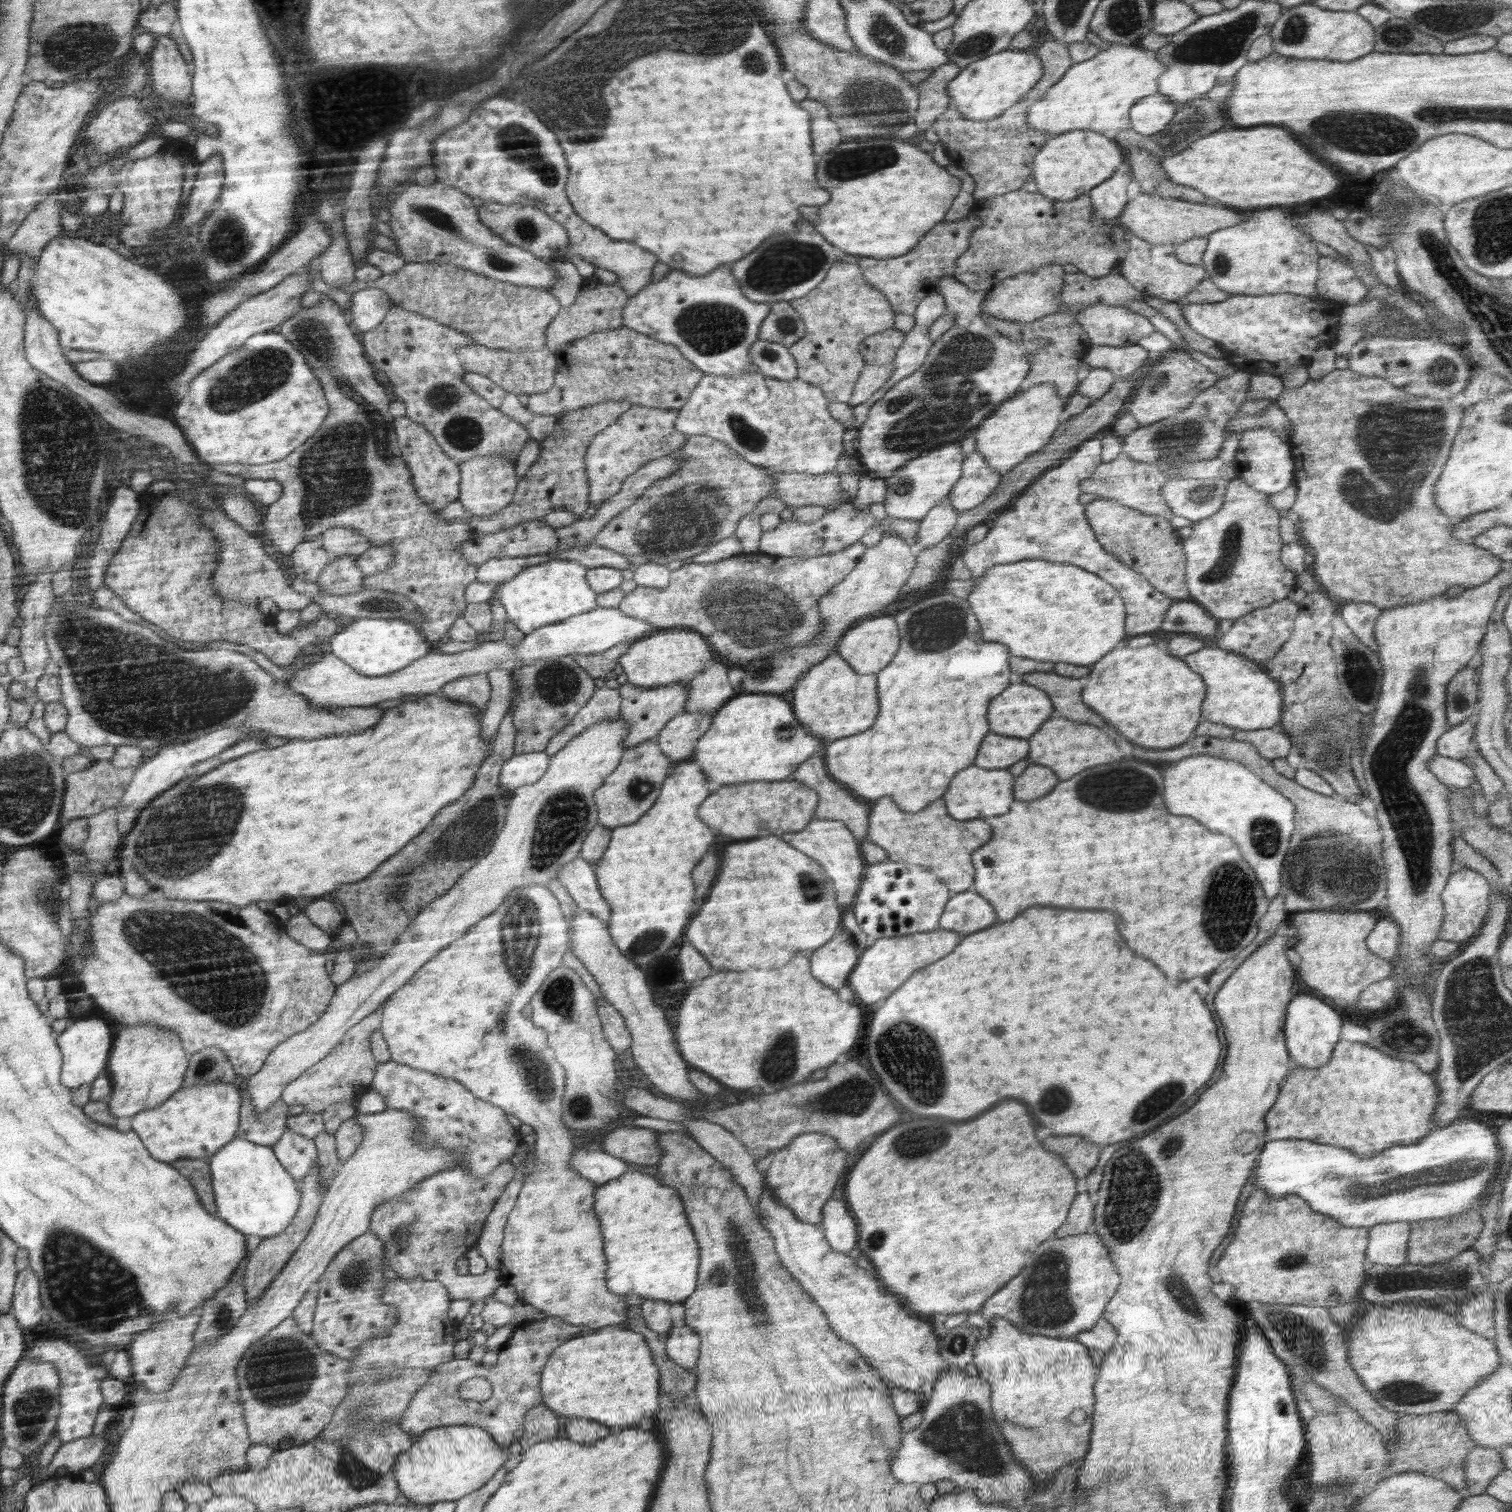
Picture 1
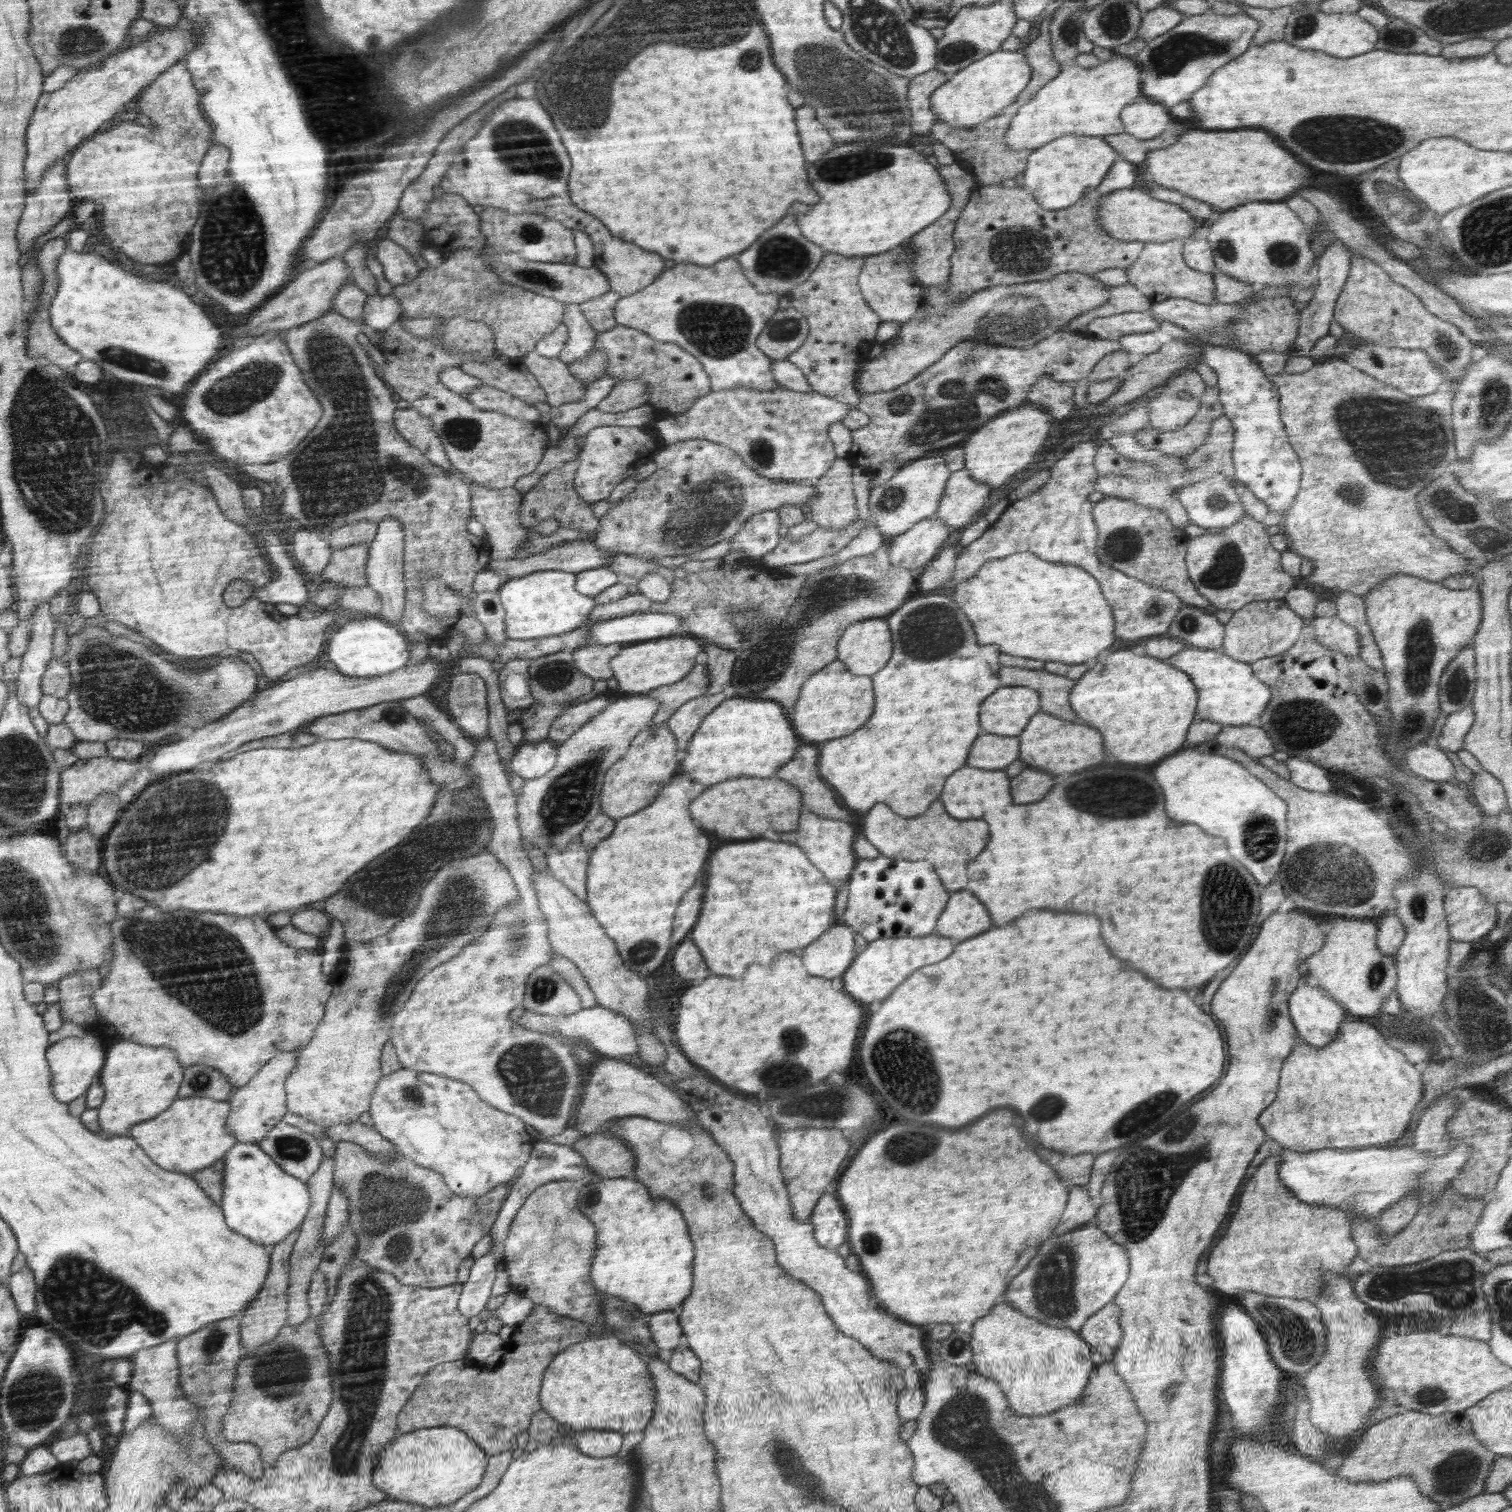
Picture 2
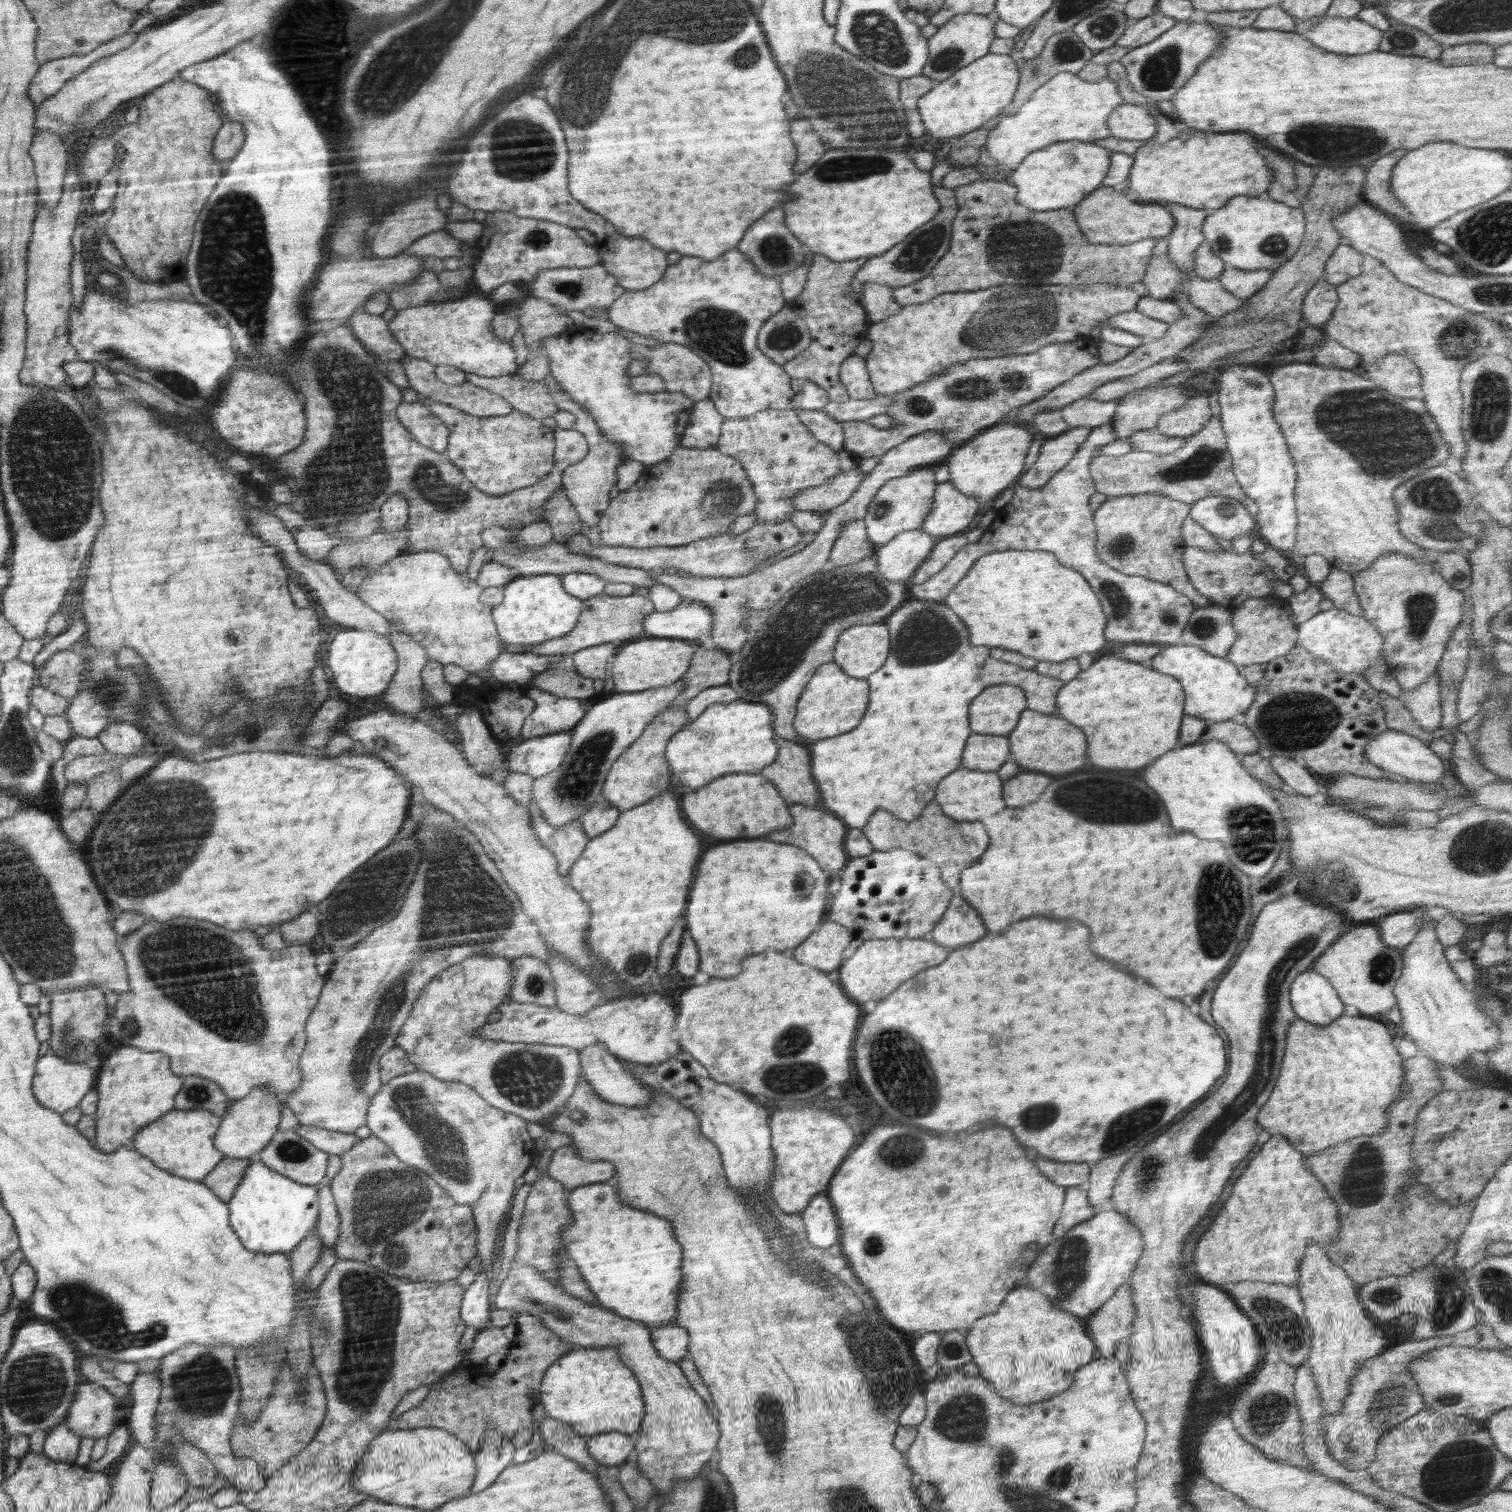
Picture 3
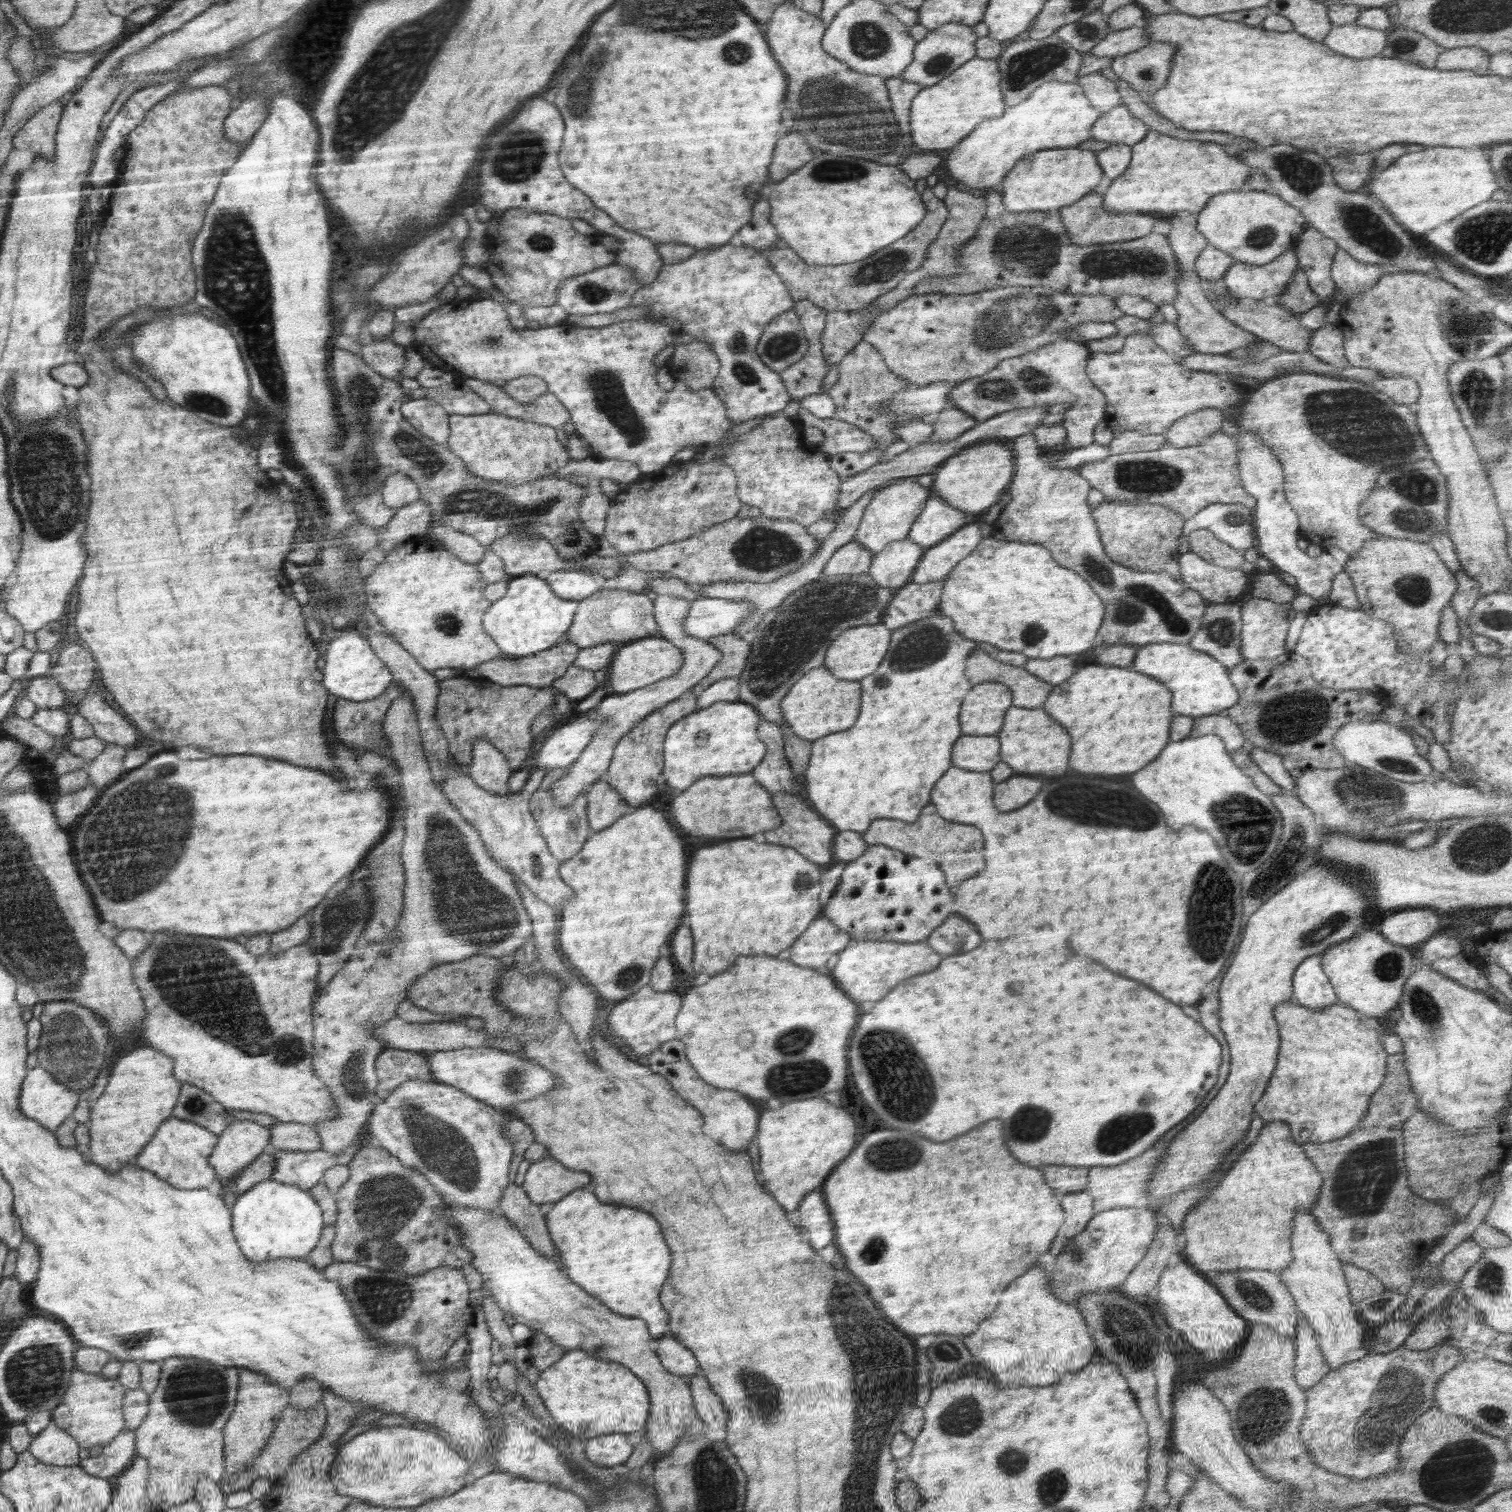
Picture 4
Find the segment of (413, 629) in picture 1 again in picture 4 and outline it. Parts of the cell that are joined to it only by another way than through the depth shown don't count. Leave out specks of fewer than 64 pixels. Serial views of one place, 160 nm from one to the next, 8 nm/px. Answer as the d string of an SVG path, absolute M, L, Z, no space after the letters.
M356 630L344 636L336 636L324 650L326 667L323 670L322 683L331 694L346 700L371 701L390 688L394 680L391 668L375 653L367 638Z

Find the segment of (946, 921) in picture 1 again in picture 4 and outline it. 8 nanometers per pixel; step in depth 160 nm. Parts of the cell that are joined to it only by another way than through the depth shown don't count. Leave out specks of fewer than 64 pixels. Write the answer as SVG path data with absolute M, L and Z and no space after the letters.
M951 914L924 941L942 958L970 952L982 944L976 928L959 914Z

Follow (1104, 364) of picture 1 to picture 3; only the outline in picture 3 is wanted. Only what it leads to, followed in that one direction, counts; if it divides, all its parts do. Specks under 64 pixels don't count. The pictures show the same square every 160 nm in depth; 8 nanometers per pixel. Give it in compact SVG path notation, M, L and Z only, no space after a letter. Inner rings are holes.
M1083 335L1070 342L1049 344L1032 354L973 358L961 364L953 364L924 384L916 384L890 396L893 403L886 414L895 420L891 428L882 430L866 421L841 422L844 431L843 449L856 453L862 459L882 456L907 438L934 429L944 433L953 443L964 443L1014 409L1046 396L1083 370L1100 364L1097 345L1097 341L1090 335ZM849 356L839 365L839 377L850 399L872 398L876 392L869 379L865 358Z

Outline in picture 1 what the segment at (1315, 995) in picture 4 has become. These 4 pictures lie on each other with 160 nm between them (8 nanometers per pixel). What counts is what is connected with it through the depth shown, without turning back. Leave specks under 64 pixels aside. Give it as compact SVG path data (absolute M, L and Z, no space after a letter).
M1305 993L1293 996L1287 1008L1284 1025L1284 1036L1290 1056L1290 1064L1294 1060L1296 1066L1308 1069L1326 1064L1332 1056L1336 1043L1341 1039L1341 1026L1340 1015L1324 1003L1323 999Z

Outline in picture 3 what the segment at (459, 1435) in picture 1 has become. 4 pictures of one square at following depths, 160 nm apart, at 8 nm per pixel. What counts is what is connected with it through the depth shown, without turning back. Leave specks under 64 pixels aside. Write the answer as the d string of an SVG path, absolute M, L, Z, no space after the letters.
M388 1428L371 1440L367 1451L358 1461L359 1465L355 1468L355 1473L351 1476L351 1487L382 1502L412 1506L421 1511L437 1510L448 1501L468 1493L478 1472L475 1454L476 1451L472 1451L463 1439L456 1438L450 1431L444 1429L415 1428L400 1430Z

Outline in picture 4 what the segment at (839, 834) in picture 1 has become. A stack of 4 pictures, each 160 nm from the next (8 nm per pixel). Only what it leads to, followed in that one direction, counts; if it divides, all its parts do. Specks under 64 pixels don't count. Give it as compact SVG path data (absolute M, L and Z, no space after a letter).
M780 791L771 793L771 798L774 800L775 809L780 810L780 814L784 816L784 822L780 825L780 830L768 830L768 834L764 834L766 842L789 846L819 865L828 867L833 864L835 862L833 858L833 838L838 833L837 828L834 828L834 825L820 815L818 811L815 812L808 807L800 796Z

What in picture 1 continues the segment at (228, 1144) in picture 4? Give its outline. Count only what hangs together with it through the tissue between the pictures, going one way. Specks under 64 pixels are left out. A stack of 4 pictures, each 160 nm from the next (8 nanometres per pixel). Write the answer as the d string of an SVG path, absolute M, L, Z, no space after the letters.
M622 717L596 723L591 729L568 741L558 754L550 756L550 768L538 781L514 790L506 804L506 824L490 853L472 866L460 878L460 882L456 882L443 896L420 912L393 946L380 955L381 960L375 966L362 974L352 975L340 985L335 990L327 1012L315 1024L276 1046L259 1073L246 1079L244 1086L248 1088L252 1107L258 1115L262 1115L281 1098L292 1080L322 1061L351 1026L374 1013L392 993L406 985L432 956L436 956L446 944L462 937L475 922L494 912L496 906L503 904L504 897L512 889L548 885L558 878L564 865L579 856L583 842L599 822L595 790L603 785L604 779L622 758L624 740L629 736L628 726L624 725Z

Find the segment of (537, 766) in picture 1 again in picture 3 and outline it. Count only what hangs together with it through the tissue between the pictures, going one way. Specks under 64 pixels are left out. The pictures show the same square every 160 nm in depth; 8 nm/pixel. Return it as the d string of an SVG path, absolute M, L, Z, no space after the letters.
M571 732L530 738L506 750L508 771L532 775L535 779L550 774L562 764L572 745Z

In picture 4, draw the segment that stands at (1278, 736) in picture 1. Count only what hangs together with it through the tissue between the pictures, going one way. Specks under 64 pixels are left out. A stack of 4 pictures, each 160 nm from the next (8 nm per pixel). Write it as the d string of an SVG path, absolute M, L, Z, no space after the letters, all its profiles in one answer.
M1224 714L1193 717L1194 726L1190 737L1198 738L1204 735L1219 736L1228 752L1238 750L1244 744L1245 738L1240 727Z

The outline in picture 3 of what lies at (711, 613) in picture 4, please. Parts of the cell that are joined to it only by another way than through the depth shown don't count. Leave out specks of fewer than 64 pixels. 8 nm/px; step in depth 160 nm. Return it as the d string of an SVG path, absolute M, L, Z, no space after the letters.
M684 602L676 609L660 613L653 611L644 618L642 636L697 640L713 628L713 616L705 603Z

